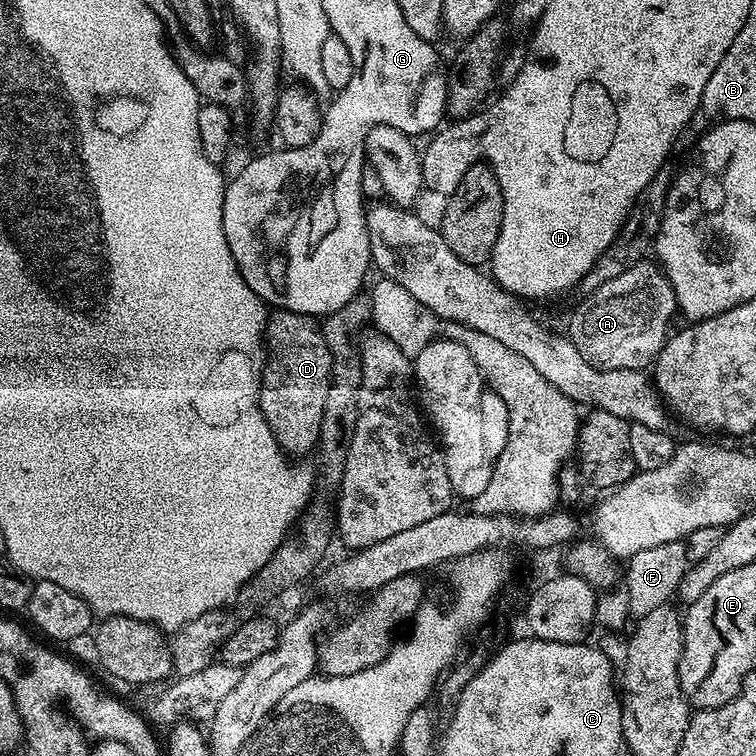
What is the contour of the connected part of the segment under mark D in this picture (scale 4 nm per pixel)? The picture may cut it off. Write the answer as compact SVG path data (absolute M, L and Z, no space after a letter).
M283 310L273 311L266 320L266 355L264 372L260 375L260 409L283 452L308 452L317 447L322 414L326 410L326 393L329 390L330 350L324 341L321 325L311 316Z

